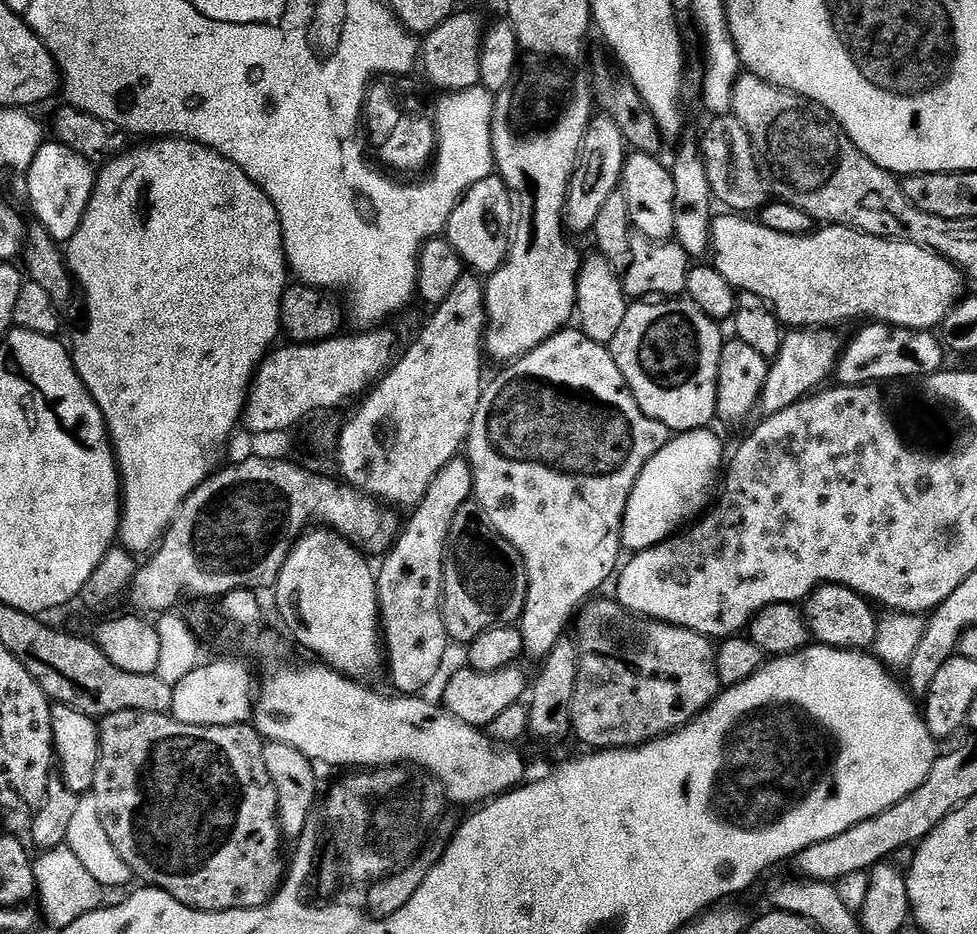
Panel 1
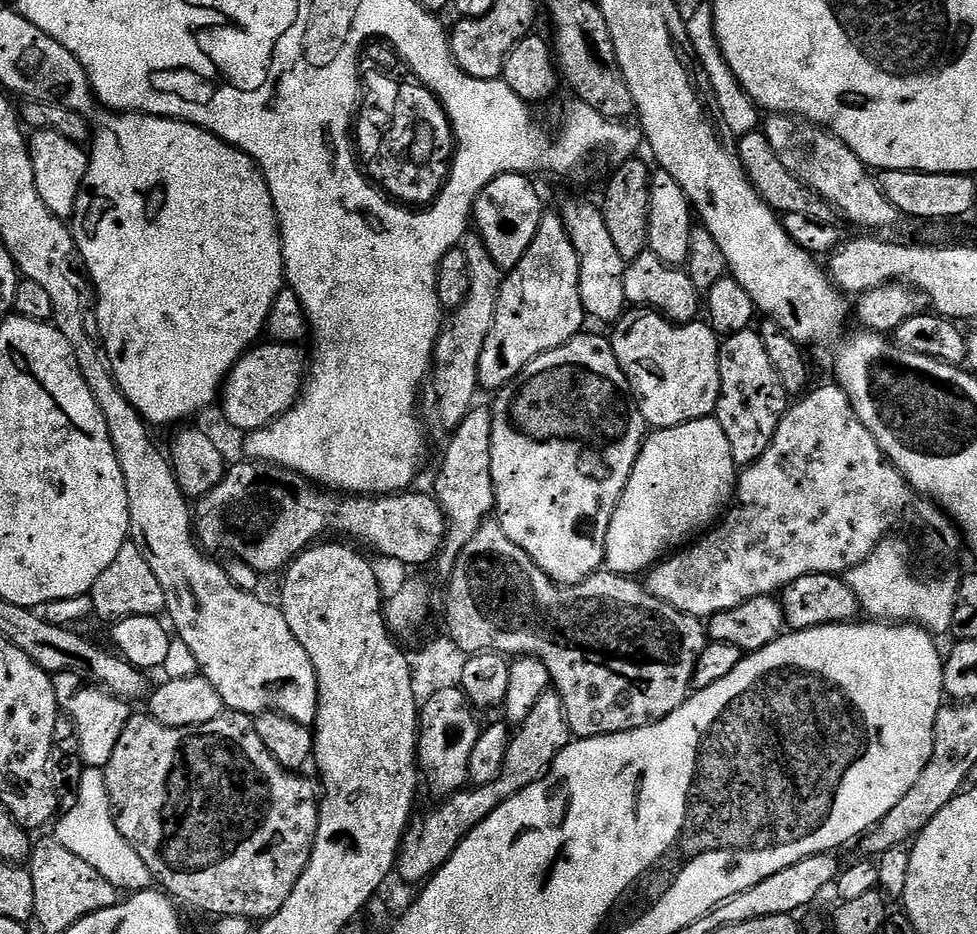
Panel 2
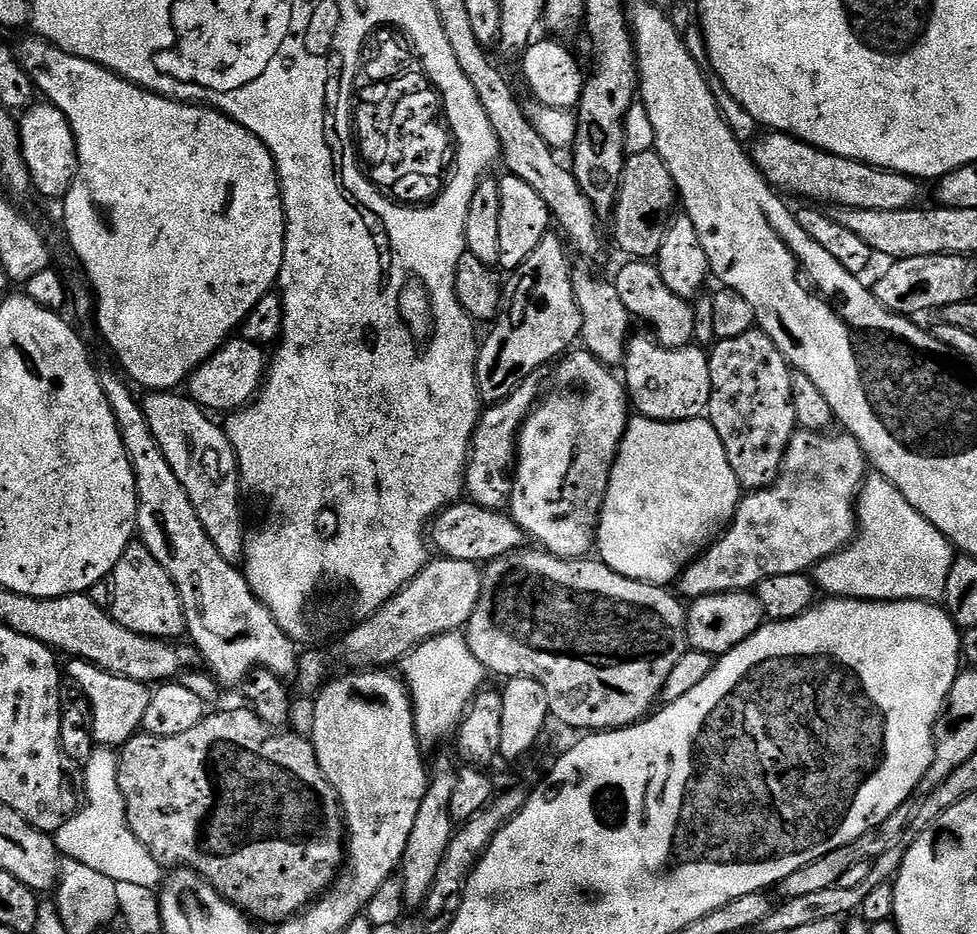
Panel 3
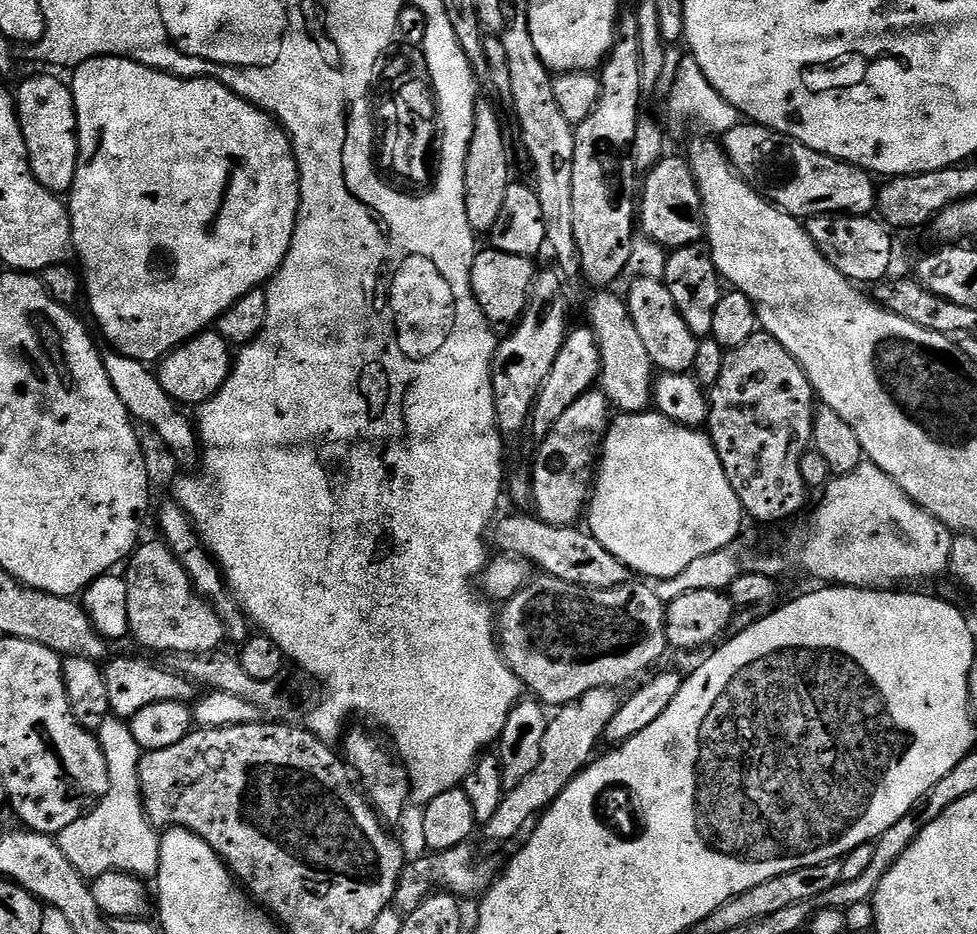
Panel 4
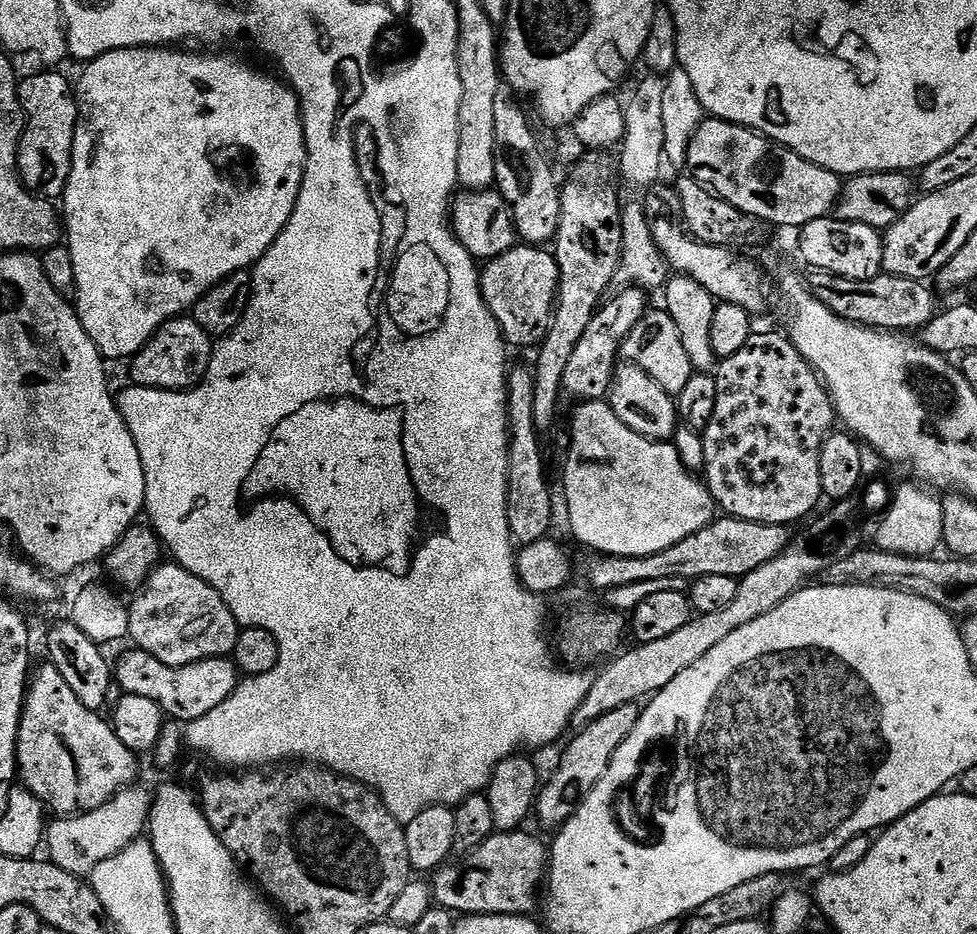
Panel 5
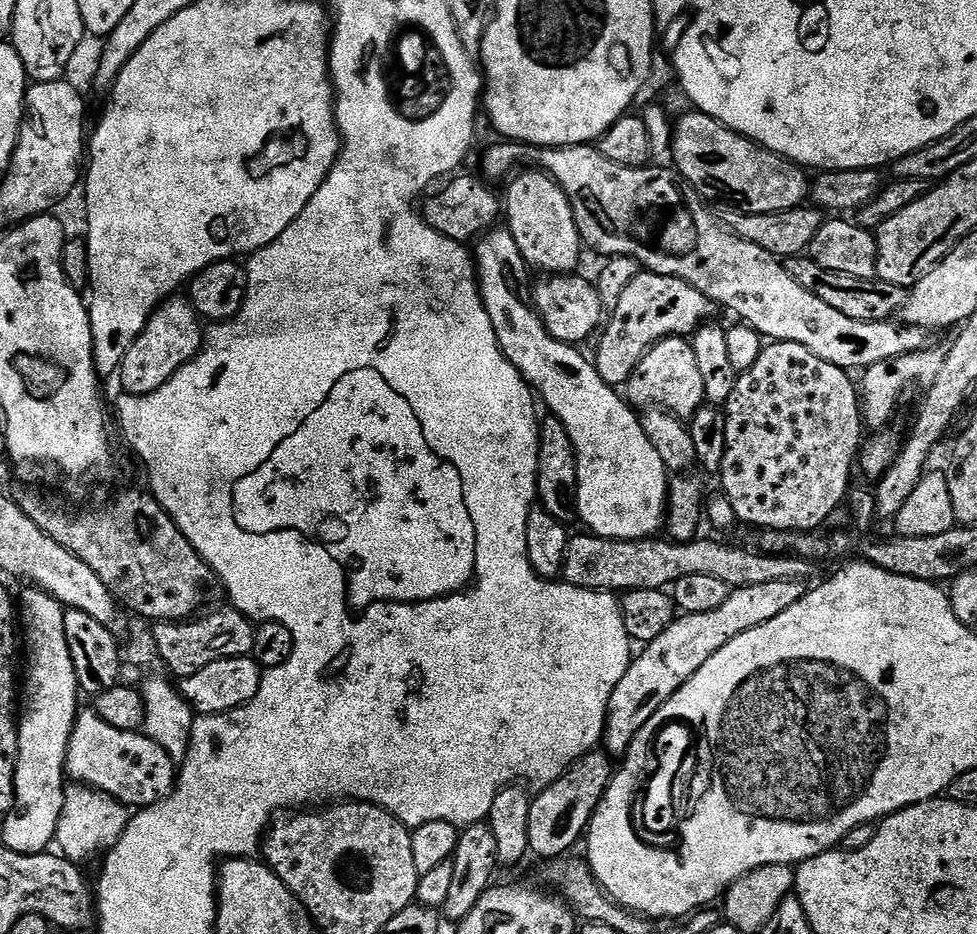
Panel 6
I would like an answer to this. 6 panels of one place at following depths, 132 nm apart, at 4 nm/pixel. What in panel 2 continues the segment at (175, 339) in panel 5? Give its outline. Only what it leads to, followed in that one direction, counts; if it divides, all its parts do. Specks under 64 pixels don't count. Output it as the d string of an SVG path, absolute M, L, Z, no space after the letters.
M260 342L249 348L224 377L223 419L247 434L267 428L277 418L285 416L299 400L306 379L306 356L300 351L294 344L271 342Z

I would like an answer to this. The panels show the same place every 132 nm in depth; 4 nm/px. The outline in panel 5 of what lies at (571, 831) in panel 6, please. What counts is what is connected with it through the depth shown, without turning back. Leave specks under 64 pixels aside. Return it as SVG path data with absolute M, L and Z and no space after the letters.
M640 704L618 706L618 710L587 725L581 731L584 733L561 754L560 765L557 766L556 773L549 780L547 777L546 783L541 787L534 809L535 815L537 817L540 815L540 820L546 827L552 828L551 830L559 830L576 813L576 809L579 808L584 797L590 794L590 790L594 790L594 786L606 774L606 770L610 766L614 754L622 746L622 742L626 742L626 738L634 730L634 726L638 726L641 713Z

